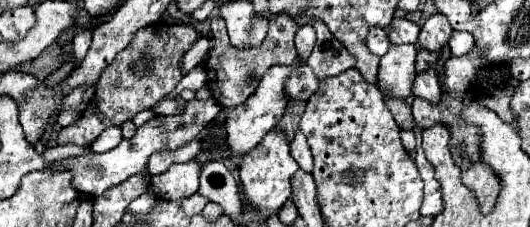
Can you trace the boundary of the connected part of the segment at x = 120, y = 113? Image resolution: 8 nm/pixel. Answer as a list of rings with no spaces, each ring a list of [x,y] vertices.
[[[154,24],[140,28],[132,38],[132,42],[122,52],[118,52],[114,62],[100,74],[96,94],[82,112],[82,116],[74,124],[62,128],[58,132],[56,142],[60,146],[64,144],[90,146],[100,136],[100,132],[110,124],[120,126],[136,112],[152,108],[182,80],[180,68],[182,56],[194,44],[196,38],[198,38],[196,30],[186,24],[160,24],[160,26]]]

